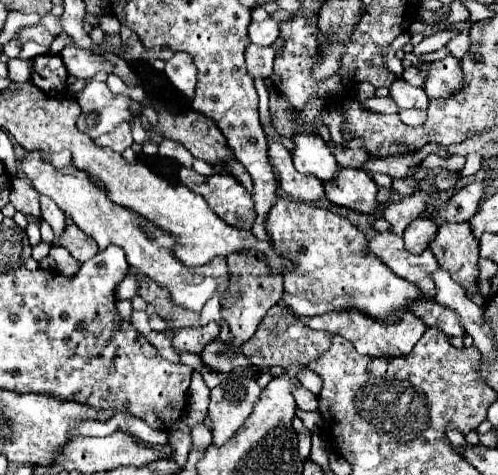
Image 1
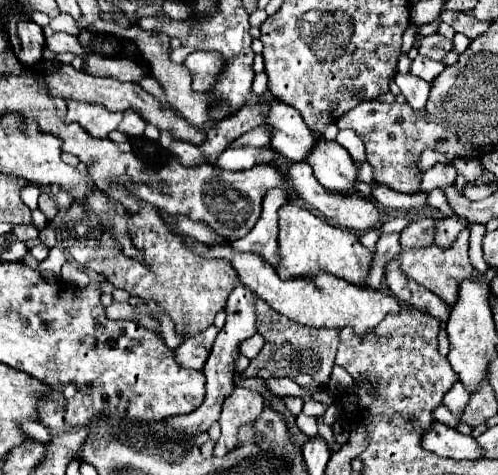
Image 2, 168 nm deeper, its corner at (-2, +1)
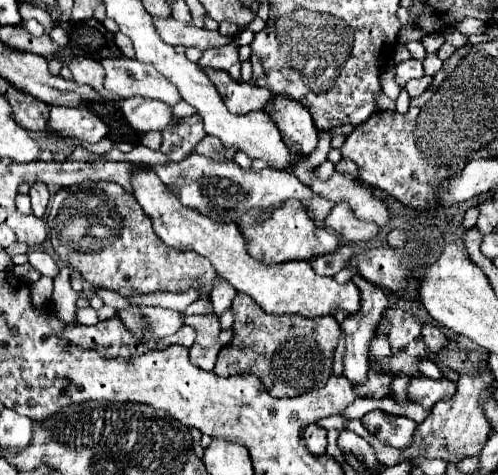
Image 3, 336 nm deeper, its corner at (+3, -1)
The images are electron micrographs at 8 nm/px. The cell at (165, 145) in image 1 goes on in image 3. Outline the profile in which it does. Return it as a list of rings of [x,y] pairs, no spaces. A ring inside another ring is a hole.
[[[198,115],[186,117],[178,125],[162,133],[164,141],[160,151],[166,153],[170,161],[182,161],[204,135],[206,131],[202,127],[202,119]]]

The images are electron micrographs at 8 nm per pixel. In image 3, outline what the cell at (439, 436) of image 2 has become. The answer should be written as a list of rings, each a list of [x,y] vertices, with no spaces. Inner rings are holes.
[[[370,411],[362,419],[362,425],[382,443],[388,443],[396,449],[404,449],[412,441],[412,433],[416,429],[416,421],[408,417],[388,415],[384,411]]]

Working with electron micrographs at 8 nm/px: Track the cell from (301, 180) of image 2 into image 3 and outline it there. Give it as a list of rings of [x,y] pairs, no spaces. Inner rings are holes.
[[[346,203],[334,205],[334,209],[326,217],[326,227],[334,229],[336,233],[340,233],[344,239],[348,239],[352,243],[372,241],[380,233],[378,225],[358,221],[354,217],[354,213],[350,213],[350,207]]]

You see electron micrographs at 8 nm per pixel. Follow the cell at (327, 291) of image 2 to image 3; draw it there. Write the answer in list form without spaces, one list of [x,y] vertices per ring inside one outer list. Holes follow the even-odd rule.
[[[140,165],[140,169],[130,177],[130,183],[134,191],[132,195],[136,197],[140,207],[152,217],[154,231],[166,245],[182,251],[194,249],[196,253],[206,257],[214,265],[218,275],[222,275],[236,291],[242,291],[258,301],[258,305],[262,305],[266,313],[298,313],[302,317],[324,317],[334,315],[334,311],[338,309],[344,309],[348,315],[360,309],[360,291],[352,281],[340,285],[332,277],[316,275],[308,261],[266,265],[250,257],[236,223],[214,221],[200,211],[182,205],[178,195],[168,185],[164,185],[148,165]]]

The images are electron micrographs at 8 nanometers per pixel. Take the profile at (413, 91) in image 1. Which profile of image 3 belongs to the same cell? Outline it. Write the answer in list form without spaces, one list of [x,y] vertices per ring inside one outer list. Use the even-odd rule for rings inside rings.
[[[424,75],[420,79],[412,79],[412,81],[406,83],[406,91],[410,93],[410,97],[418,97],[422,91],[426,91],[426,87],[430,85],[430,81],[432,81],[430,75]]]

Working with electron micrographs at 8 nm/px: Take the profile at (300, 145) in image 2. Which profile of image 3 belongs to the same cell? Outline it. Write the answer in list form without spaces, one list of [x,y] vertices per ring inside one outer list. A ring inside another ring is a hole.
[[[202,69],[202,71],[208,73],[210,81],[214,83],[226,107],[232,113],[242,115],[248,111],[260,111],[272,99],[272,93],[268,89],[262,89],[254,83],[234,81],[226,71],[214,71],[214,69]]]

